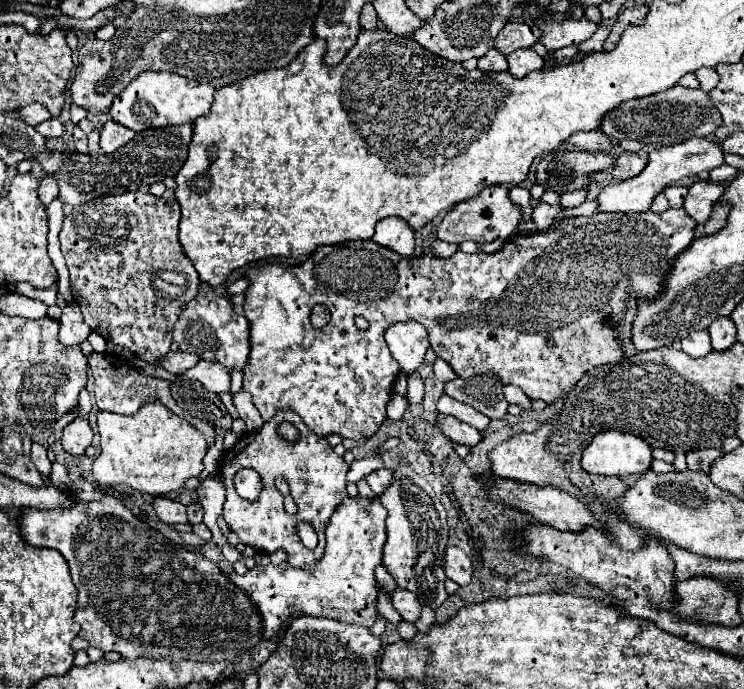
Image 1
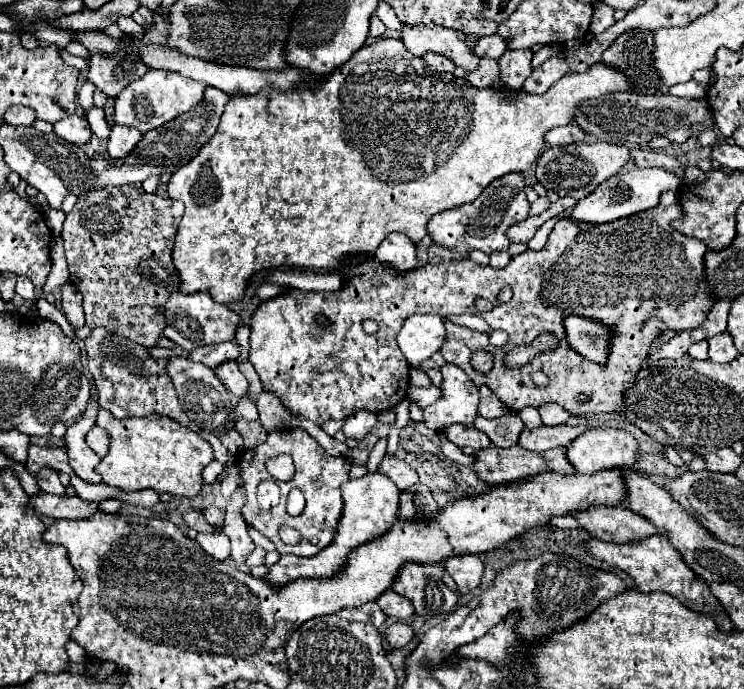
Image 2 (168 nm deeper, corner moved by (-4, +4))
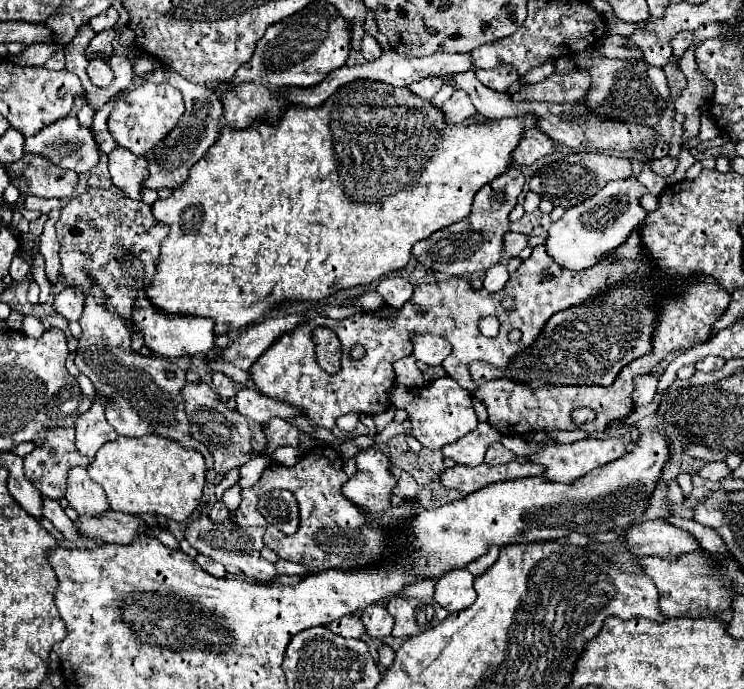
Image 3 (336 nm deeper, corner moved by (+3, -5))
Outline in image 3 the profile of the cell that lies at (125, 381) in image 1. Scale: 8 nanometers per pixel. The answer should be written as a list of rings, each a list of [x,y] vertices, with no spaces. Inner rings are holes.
[[[97,287],[89,289],[85,297],[85,311],[79,319],[83,335],[75,353],[75,365],[91,379],[95,391],[109,401],[105,407],[109,425],[125,437],[141,437],[147,433],[169,437],[187,449],[201,451],[203,457],[207,457],[209,449],[191,437],[183,411],[183,399],[179,391],[185,385],[185,373],[169,359],[143,357],[135,353],[131,349],[129,327],[125,327],[125,323],[121,323],[121,319],[109,313],[103,305],[103,293]]]

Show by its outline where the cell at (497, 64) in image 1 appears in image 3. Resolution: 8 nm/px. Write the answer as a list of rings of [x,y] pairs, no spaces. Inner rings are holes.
[[[459,89],[451,95],[449,101],[443,103],[441,109],[447,115],[447,121],[455,123],[455,125],[463,123],[465,119],[469,119],[469,117],[473,117],[477,113],[473,103],[469,103],[469,95],[465,95],[465,91],[459,91]]]

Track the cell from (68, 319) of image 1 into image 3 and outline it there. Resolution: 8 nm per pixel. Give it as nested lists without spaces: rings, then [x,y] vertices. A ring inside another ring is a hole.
[[[65,287],[59,295],[55,295],[53,309],[67,321],[79,321],[83,313],[83,293],[73,287]]]

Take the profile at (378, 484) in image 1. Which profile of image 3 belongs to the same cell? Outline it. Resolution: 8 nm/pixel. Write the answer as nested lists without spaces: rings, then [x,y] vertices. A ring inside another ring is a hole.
[[[391,467],[391,475],[397,479],[397,485],[395,485],[395,495],[403,497],[403,499],[415,499],[417,495],[417,483],[413,483],[411,475],[401,471],[399,467]]]

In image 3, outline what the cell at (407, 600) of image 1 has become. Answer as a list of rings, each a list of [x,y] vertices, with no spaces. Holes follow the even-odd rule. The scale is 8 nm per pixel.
[[[369,605],[365,607],[363,615],[361,615],[365,627],[367,627],[367,633],[375,639],[385,639],[391,635],[391,629],[393,629],[393,617],[389,615],[389,611],[383,607],[383,605]]]

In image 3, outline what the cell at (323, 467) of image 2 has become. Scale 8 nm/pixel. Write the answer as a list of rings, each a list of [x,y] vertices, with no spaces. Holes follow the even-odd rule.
[[[317,445],[317,447],[309,449],[303,457],[299,457],[297,465],[293,465],[293,467],[285,467],[285,465],[279,465],[279,463],[269,465],[263,471],[261,479],[257,481],[257,485],[253,485],[249,489],[243,489],[243,493],[241,493],[243,501],[241,501],[241,507],[237,509],[237,523],[241,527],[263,525],[267,529],[267,533],[265,533],[265,546],[273,549],[281,559],[295,561],[295,563],[311,567],[311,573],[317,573],[321,569],[333,569],[333,567],[335,569],[337,567],[339,569],[353,569],[353,567],[363,567],[363,565],[375,563],[375,561],[379,561],[387,553],[387,527],[393,527],[397,521],[403,521],[403,519],[411,517],[415,513],[415,505],[413,505],[413,501],[407,501],[405,507],[391,507],[389,513],[385,513],[377,521],[377,525],[371,525],[371,521],[367,517],[363,517],[363,511],[357,509],[351,501],[347,501],[341,495],[341,487],[343,487],[343,483],[347,479],[349,477],[343,471],[343,459],[337,455],[337,451],[333,447],[327,447],[327,445]],[[275,489],[287,489],[297,499],[301,523],[299,523],[297,533],[293,533],[293,535],[285,535],[282,531],[275,531],[275,527],[271,523],[265,523],[265,517],[259,517],[259,497],[261,497],[261,493],[275,491]]]

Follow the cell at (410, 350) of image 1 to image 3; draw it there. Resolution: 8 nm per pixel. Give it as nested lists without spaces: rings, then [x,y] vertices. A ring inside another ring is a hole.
[[[411,333],[413,357],[425,365],[441,365],[443,359],[451,353],[451,345],[431,333]]]

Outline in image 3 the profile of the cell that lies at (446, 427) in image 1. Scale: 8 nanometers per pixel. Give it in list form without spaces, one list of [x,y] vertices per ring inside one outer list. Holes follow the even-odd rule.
[[[479,423],[477,431],[471,431],[471,435],[465,435],[465,439],[457,443],[449,443],[441,449],[443,457],[449,457],[461,465],[479,465],[483,463],[485,451],[491,443],[497,443],[501,439],[501,433],[497,433],[489,423]]]

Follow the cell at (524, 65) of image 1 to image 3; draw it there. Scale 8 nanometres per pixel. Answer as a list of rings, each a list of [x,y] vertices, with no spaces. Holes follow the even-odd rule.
[[[505,63],[499,65],[499,67],[493,67],[493,69],[477,69],[475,75],[485,87],[489,87],[493,91],[499,91],[499,93],[507,93],[511,83],[519,79],[517,69],[509,67]]]

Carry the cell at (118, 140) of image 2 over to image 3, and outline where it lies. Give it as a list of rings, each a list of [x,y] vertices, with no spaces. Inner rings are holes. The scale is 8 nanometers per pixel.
[[[117,145],[109,153],[109,173],[113,185],[121,187],[127,193],[127,197],[141,199],[141,179],[149,175],[145,157],[133,155],[131,151],[125,151],[125,147]]]

